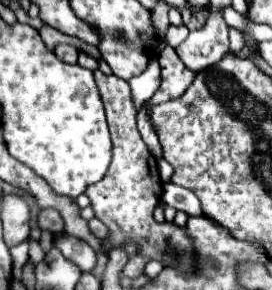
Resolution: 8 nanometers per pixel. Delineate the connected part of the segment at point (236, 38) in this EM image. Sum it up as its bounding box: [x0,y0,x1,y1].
[229,27,245,54]

